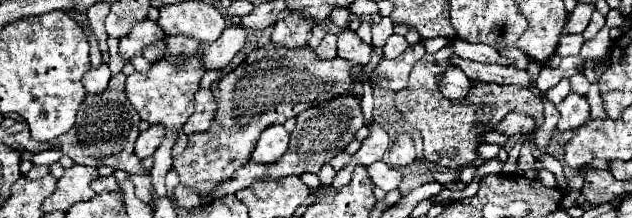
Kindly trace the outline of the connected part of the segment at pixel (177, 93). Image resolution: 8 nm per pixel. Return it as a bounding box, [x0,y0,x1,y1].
[126,37,206,199]

